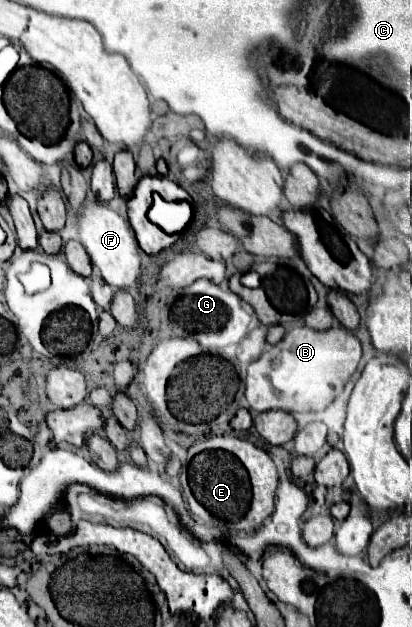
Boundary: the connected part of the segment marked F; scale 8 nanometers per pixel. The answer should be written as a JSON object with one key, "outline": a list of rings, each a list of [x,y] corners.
{"outline":[[[88,192],[86,196],[84,210],[78,216],[78,226],[80,226],[82,246],[86,248],[92,264],[100,268],[102,278],[118,290],[132,292],[134,288],[138,288],[140,246],[136,242],[132,226],[120,214],[116,214],[106,202],[98,202],[98,198],[92,192]]]}

